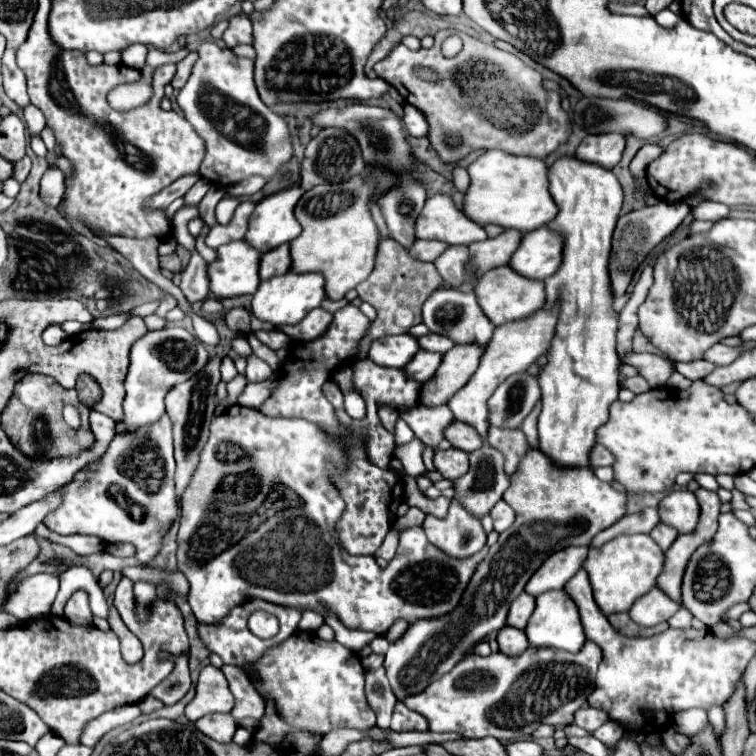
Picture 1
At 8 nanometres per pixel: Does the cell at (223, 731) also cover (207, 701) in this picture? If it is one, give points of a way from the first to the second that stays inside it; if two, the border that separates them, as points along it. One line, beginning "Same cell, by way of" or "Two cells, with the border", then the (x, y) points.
Two cells, with the border (195, 722), (198, 721), (198, 719), (204, 717), (204, 715), (214, 713), (231, 713)

